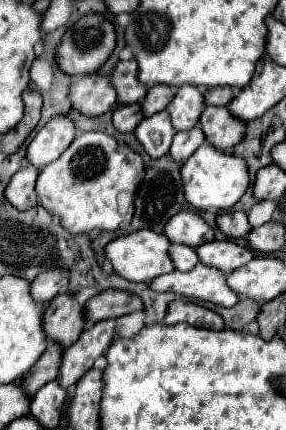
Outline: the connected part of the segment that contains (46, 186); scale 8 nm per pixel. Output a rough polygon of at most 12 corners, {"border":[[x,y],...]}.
{"border":[[82,132],[40,170],[36,194],[70,234],[132,218],[118,194],[142,180],[140,154]]}

